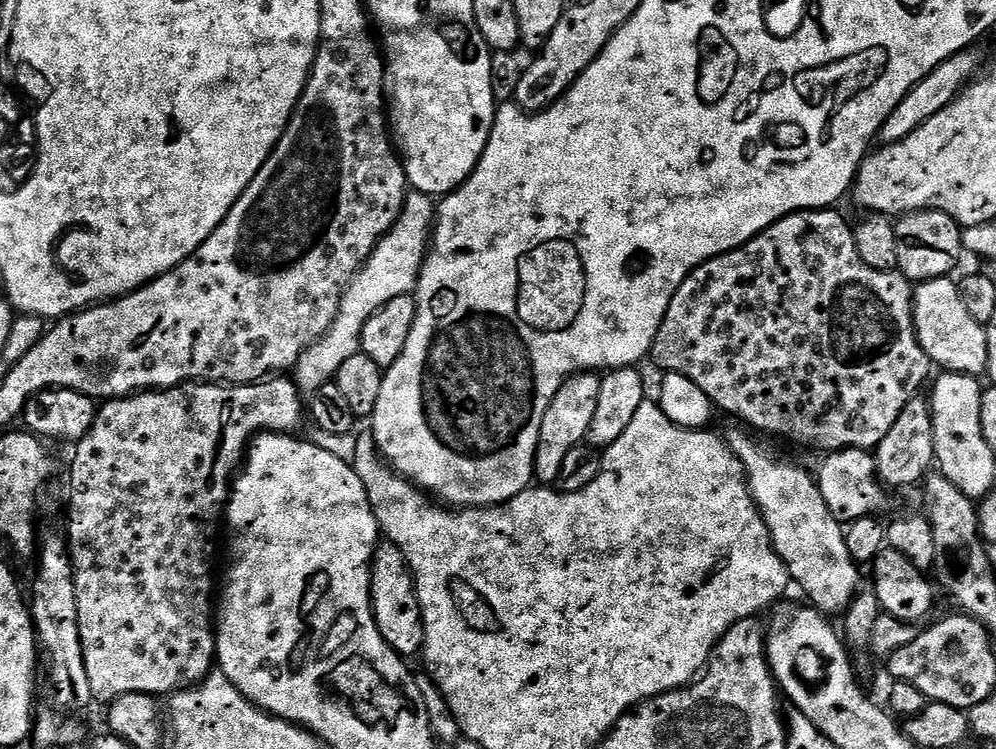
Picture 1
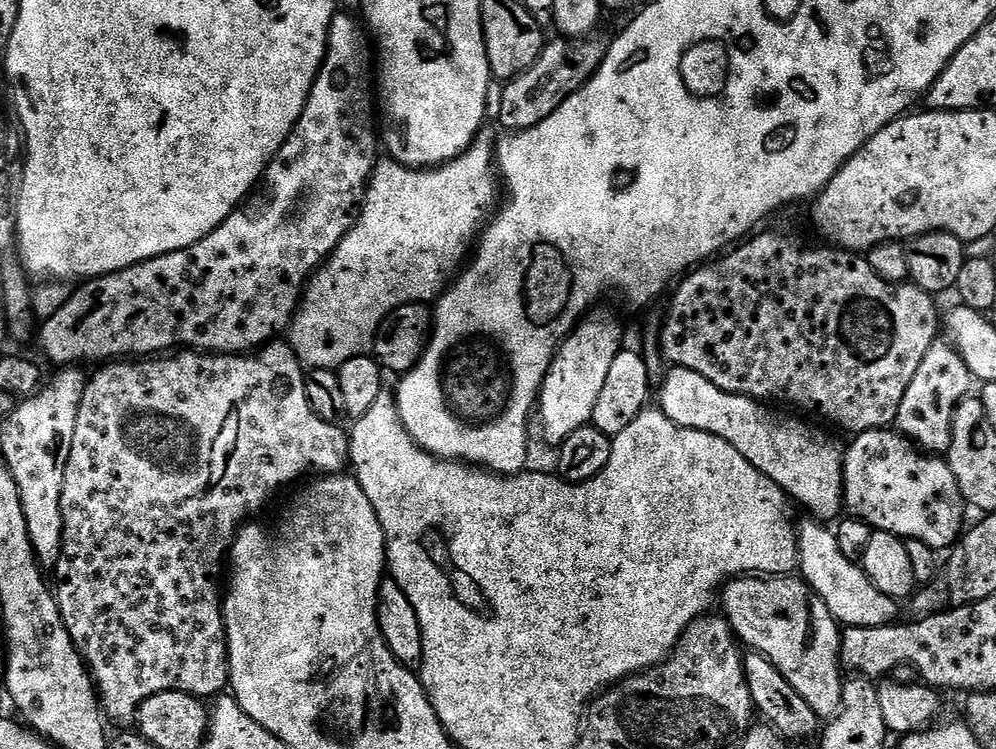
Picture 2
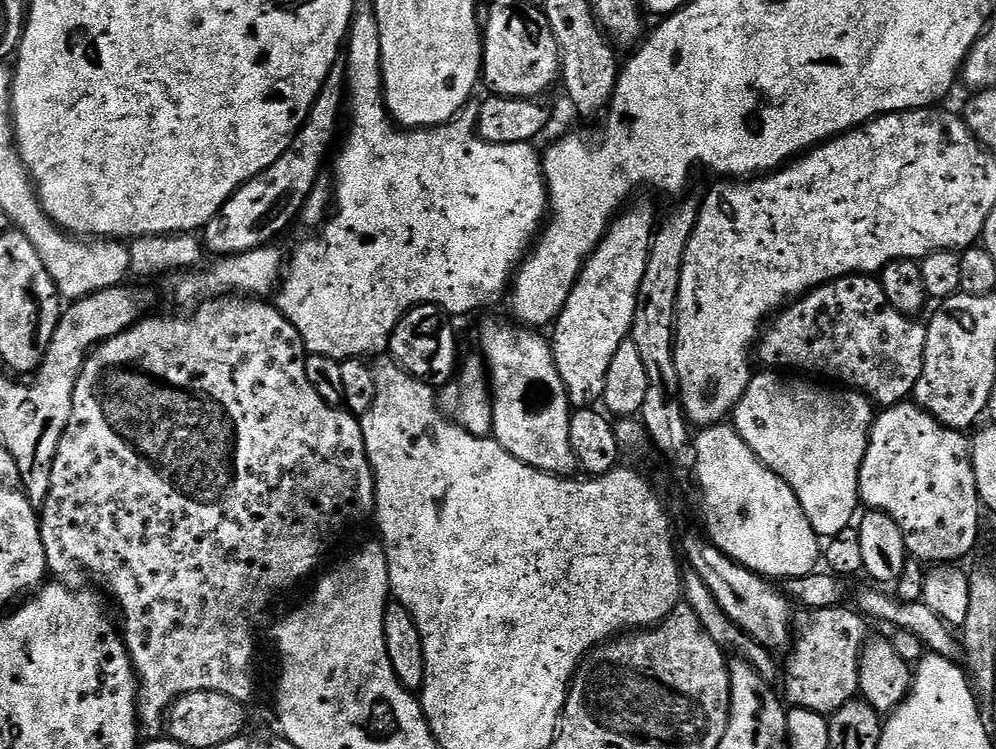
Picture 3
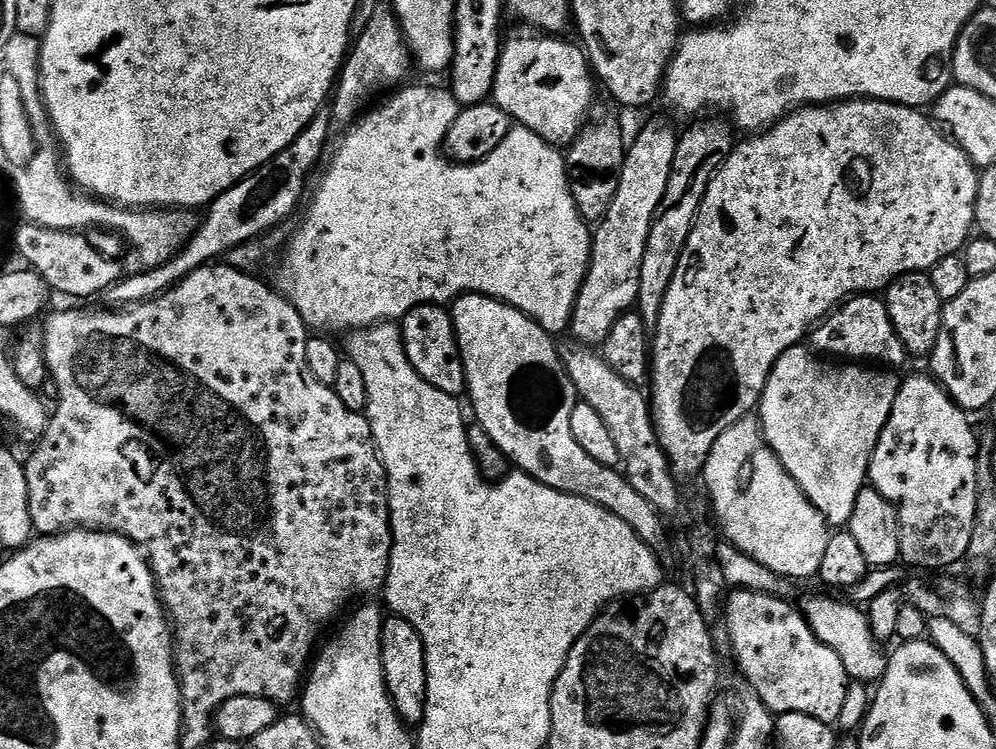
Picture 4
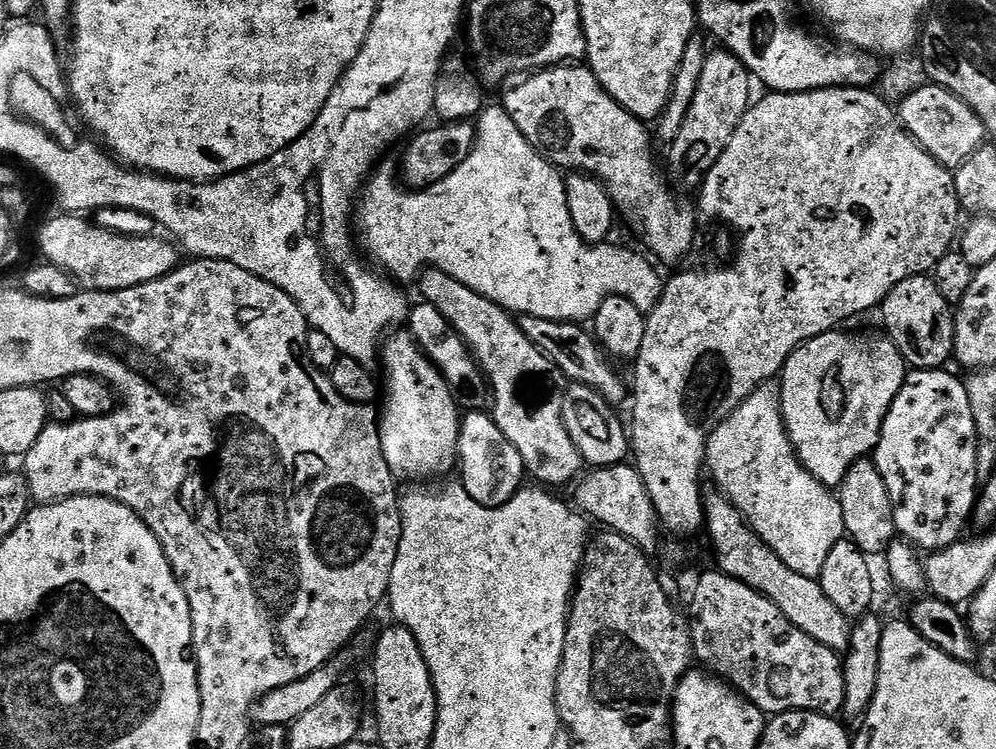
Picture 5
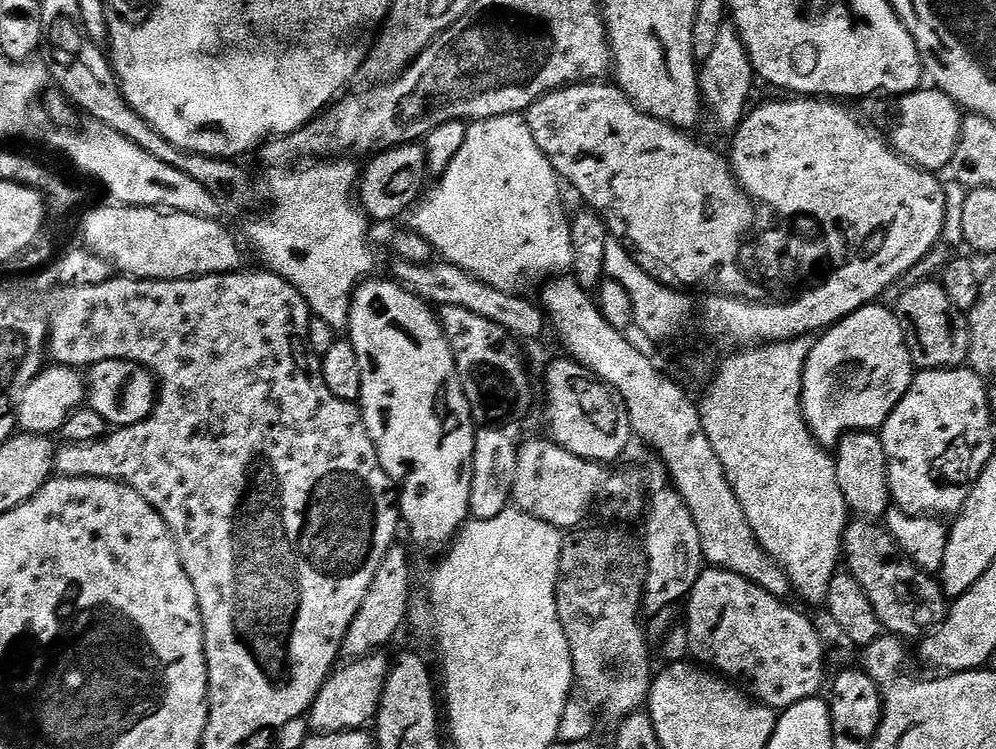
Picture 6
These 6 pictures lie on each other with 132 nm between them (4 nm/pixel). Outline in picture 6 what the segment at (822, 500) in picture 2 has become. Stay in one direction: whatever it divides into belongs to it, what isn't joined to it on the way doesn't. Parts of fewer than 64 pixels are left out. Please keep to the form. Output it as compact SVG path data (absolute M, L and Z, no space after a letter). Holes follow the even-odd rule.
M873 302L864 308L859 308L845 320L832 325L819 337L821 340L817 339L812 345L810 358L804 367L800 405L812 437L823 448L835 449L840 439L850 432L871 432L883 429L894 406L898 406L906 390L910 390L914 375L910 350L906 346L906 338L902 338L902 326L898 326L895 311L891 307L883 308L882 305L883 303Z

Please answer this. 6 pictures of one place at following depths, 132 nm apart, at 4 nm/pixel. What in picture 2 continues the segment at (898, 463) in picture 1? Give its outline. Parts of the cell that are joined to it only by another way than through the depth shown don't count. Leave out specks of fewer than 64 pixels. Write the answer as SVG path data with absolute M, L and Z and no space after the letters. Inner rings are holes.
M937 338L926 350L922 366L914 373L914 379L902 397L902 406L894 425L895 431L912 441L925 454L946 454L952 441L952 423L954 414L963 400L969 399L968 392L974 387L974 381L966 362L958 350L948 343L947 339Z

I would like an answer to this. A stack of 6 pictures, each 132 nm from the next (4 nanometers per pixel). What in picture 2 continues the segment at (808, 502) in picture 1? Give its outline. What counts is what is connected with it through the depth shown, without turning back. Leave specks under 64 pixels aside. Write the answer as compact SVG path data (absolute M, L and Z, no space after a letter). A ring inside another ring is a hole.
M804 518L796 533L796 558L798 572L815 596L826 602L826 610L844 628L877 628L897 619L898 601L882 594L857 561L846 558L838 550L838 538L827 523L815 518Z

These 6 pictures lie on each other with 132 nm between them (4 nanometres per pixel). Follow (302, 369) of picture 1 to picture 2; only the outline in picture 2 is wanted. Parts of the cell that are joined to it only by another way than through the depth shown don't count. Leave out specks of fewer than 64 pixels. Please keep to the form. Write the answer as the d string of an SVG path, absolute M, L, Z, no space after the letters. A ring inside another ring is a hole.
M481 128L475 142L448 164L434 168L407 168L391 158L381 159L377 163L368 180L356 225L348 231L346 238L338 242L332 255L313 272L300 307L292 317L290 343L305 369L335 370L350 358L369 355L381 322L393 308L428 304L452 283L502 196L493 168L494 136L492 140L490 128Z

